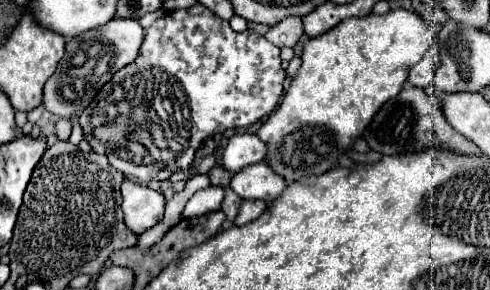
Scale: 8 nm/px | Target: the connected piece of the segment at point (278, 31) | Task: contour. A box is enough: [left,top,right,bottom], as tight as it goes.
[264,16,304,48]

